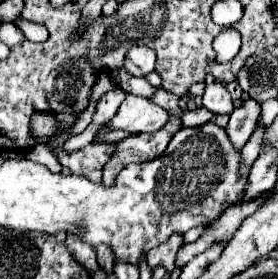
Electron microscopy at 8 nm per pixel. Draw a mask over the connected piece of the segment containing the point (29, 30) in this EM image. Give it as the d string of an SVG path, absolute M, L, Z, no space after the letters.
M19 17L17 25L19 25L19 29L23 31L23 35L25 35L29 41L41 41L41 43L43 43L43 41L49 39L49 31L47 31L45 25L41 25L41 23L25 21L25 19Z

